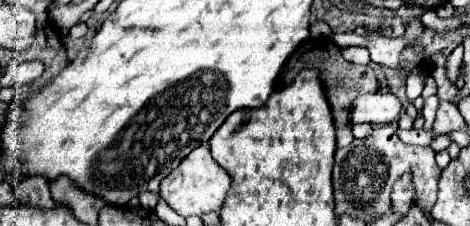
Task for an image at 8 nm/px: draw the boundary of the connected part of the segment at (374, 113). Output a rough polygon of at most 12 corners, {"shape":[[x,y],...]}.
{"shape":[[390,91],[354,101],[350,121],[392,123],[402,103]]}

